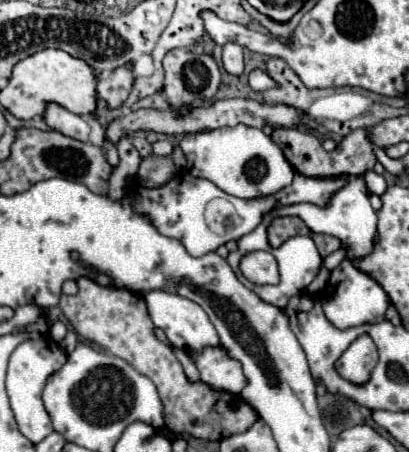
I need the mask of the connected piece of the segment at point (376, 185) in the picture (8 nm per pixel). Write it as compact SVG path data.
M374 171L364 173L364 179L366 179L366 185L368 185L370 193L374 193L374 195L384 195L384 191L388 189L384 177L382 177L382 175L376 175Z

